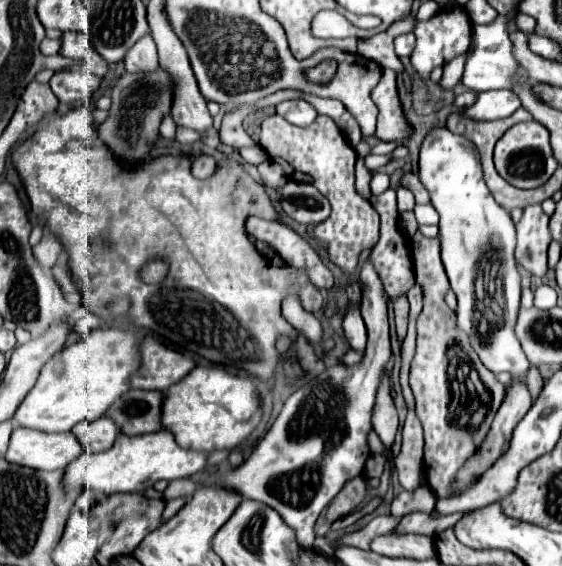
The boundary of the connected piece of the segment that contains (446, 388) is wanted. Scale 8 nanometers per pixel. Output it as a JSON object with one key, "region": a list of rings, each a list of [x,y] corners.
{"region":[[[418,230],[412,238],[412,250],[414,250],[416,281],[421,285],[424,296],[423,309],[418,316],[418,340],[416,340],[416,356],[410,368],[410,386],[416,396],[416,416],[420,418],[424,428],[424,470],[428,470],[426,482],[438,498],[444,498],[448,496],[450,484],[456,472],[460,470],[460,466],[478,450],[478,446],[486,438],[490,424],[494,420],[494,414],[504,400],[506,386],[496,380],[496,376],[480,362],[478,354],[470,350],[468,342],[464,342],[456,326],[456,314],[444,302],[444,296],[450,290],[450,284],[440,260],[440,240],[426,238]]]}

